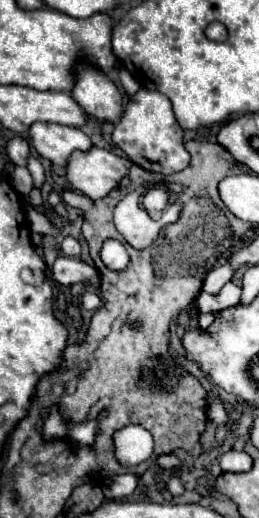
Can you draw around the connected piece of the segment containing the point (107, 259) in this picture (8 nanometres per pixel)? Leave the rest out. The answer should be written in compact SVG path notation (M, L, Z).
M108 239L102 249L100 249L100 257L102 257L102 263L112 269L112 271L122 271L128 267L130 263L130 257L128 257L128 251L124 249L124 245L116 239Z

